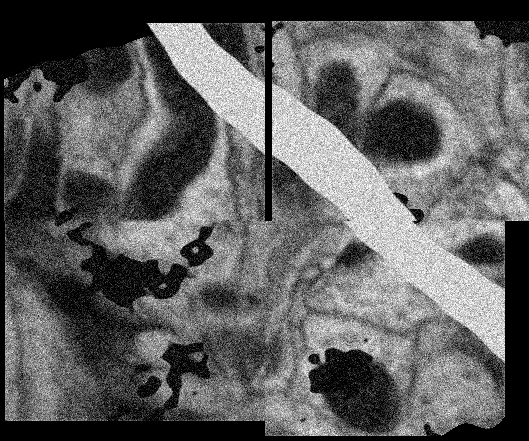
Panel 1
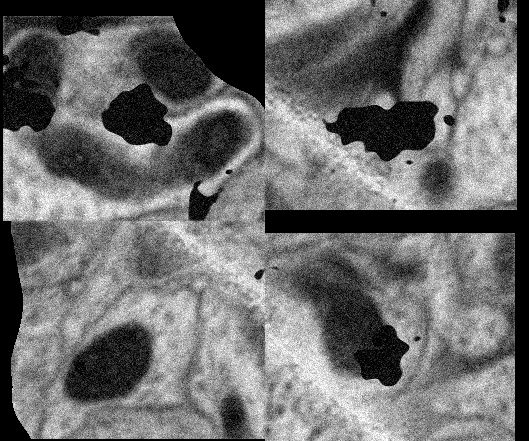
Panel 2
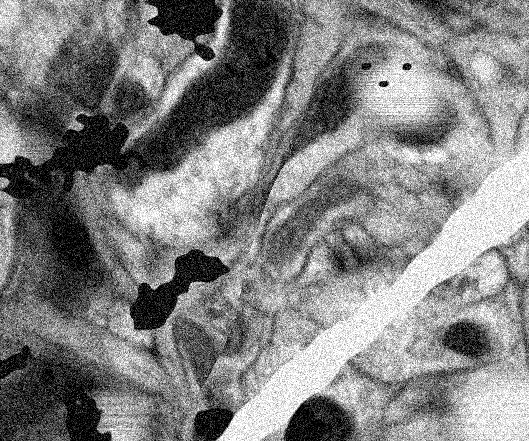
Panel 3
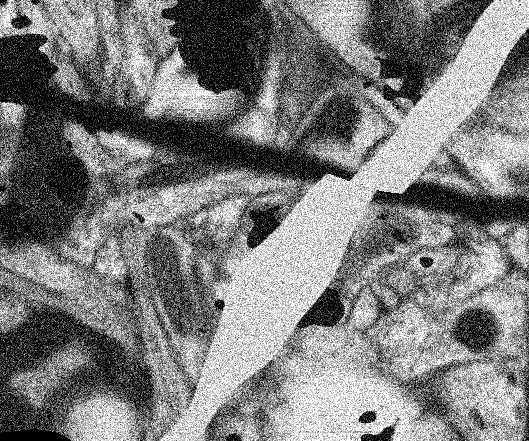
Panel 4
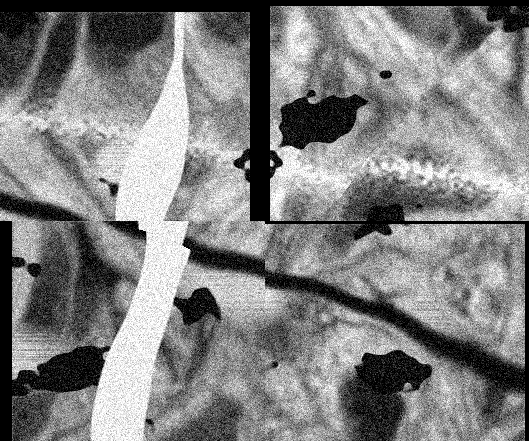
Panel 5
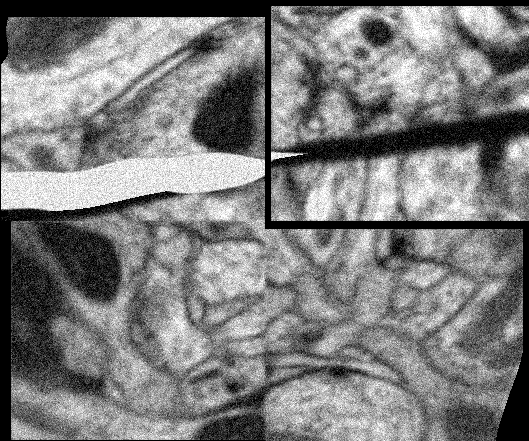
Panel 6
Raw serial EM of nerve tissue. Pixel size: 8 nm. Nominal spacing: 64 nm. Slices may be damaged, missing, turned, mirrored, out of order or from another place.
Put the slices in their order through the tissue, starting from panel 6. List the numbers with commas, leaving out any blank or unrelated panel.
6, 5, 2, 1, 3, 4

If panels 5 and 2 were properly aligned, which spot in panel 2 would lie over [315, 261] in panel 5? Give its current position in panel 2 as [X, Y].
[259, 248]

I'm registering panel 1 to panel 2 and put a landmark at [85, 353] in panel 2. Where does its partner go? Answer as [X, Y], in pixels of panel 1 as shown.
[348, 418]

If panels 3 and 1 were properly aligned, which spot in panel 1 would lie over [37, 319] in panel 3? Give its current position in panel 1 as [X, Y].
[70, 379]

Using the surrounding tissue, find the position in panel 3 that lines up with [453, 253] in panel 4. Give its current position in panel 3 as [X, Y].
[420, 229]

